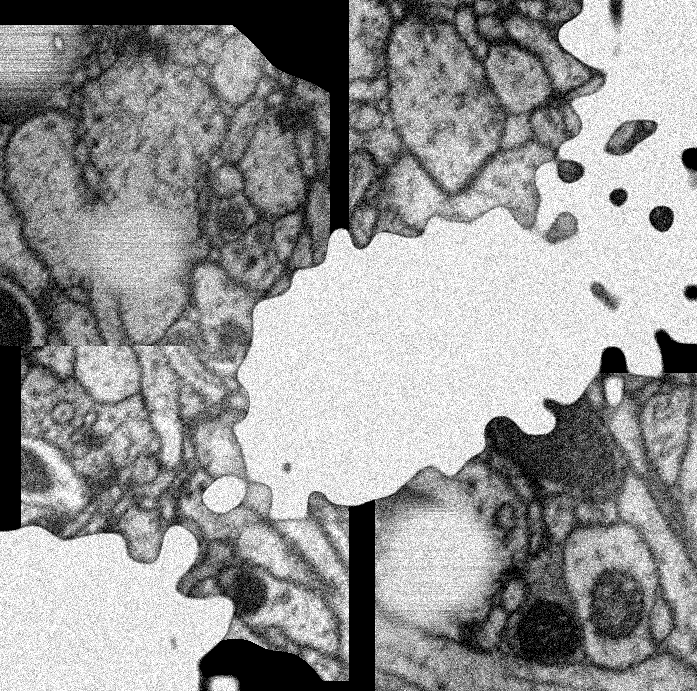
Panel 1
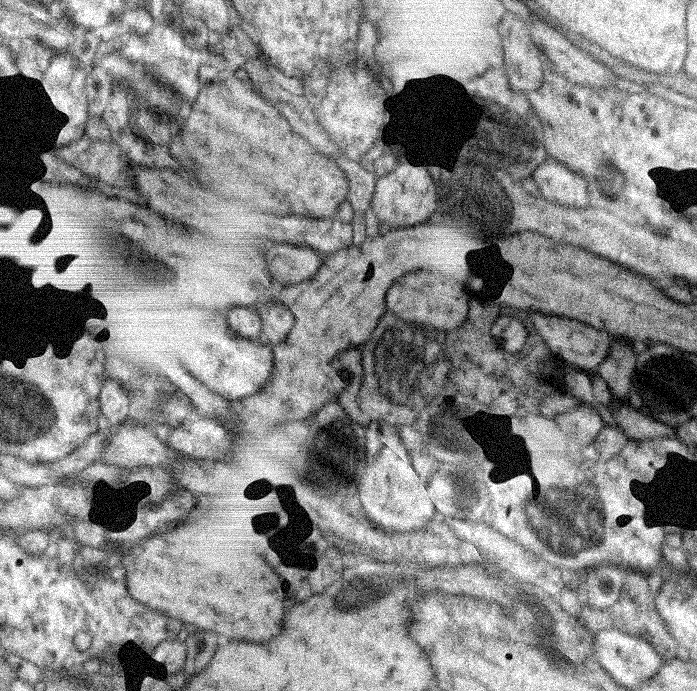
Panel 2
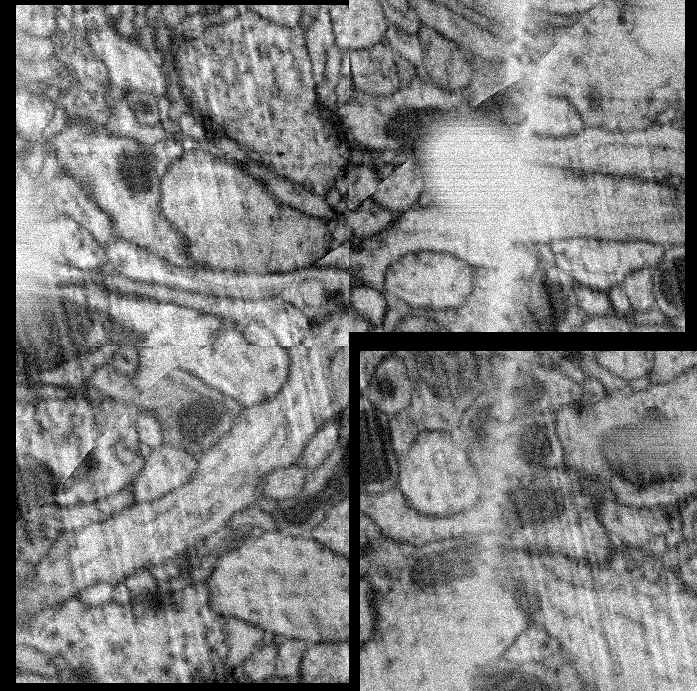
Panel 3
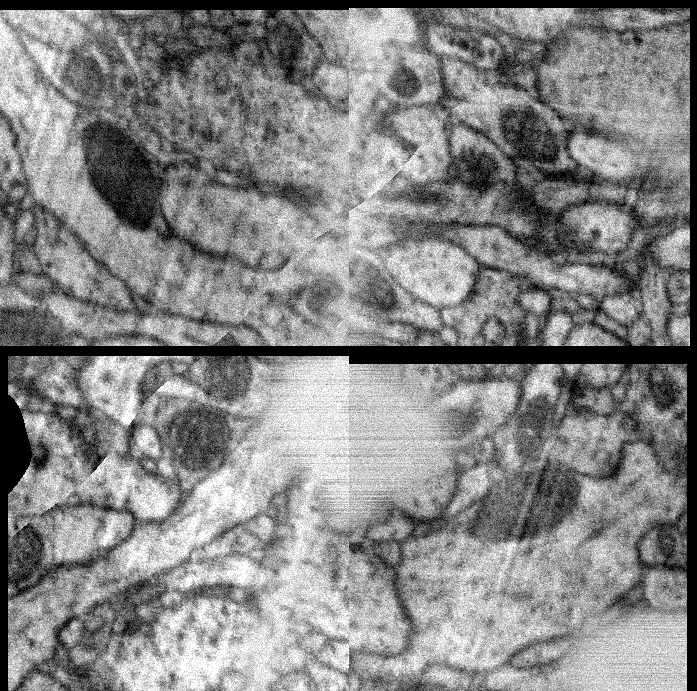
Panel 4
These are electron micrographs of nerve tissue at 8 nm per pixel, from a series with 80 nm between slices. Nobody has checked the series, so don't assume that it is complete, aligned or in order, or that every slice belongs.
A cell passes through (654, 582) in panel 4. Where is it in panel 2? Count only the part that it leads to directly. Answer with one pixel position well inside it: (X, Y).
(630, 661)

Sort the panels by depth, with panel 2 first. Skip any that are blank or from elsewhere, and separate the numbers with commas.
2, 3, 1, 4

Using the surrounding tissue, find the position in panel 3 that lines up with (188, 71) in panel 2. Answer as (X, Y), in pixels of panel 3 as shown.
(144, 152)

